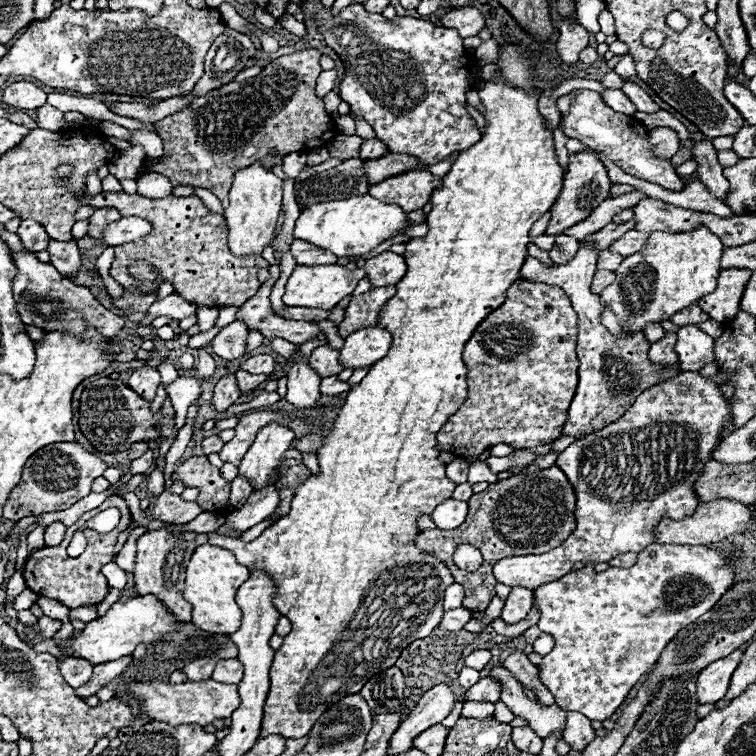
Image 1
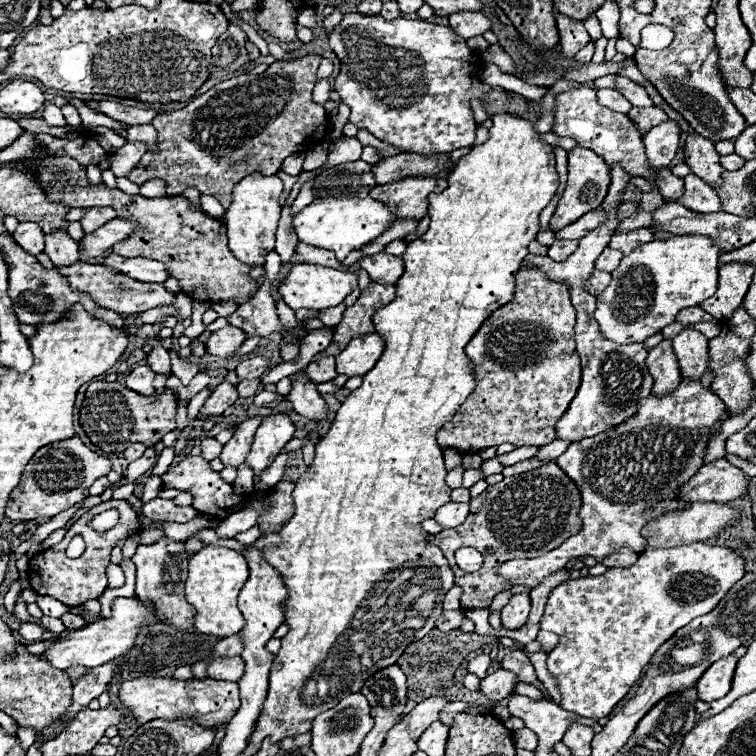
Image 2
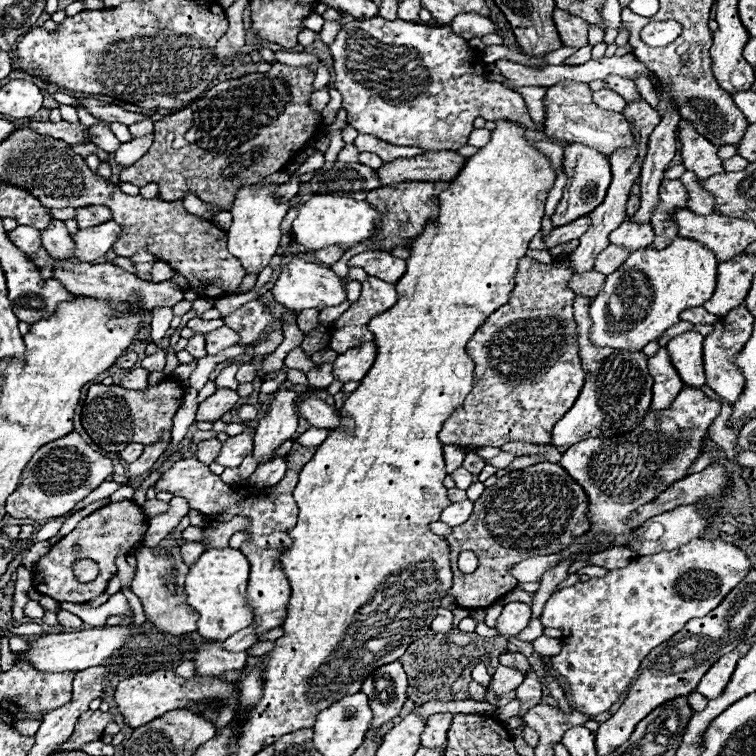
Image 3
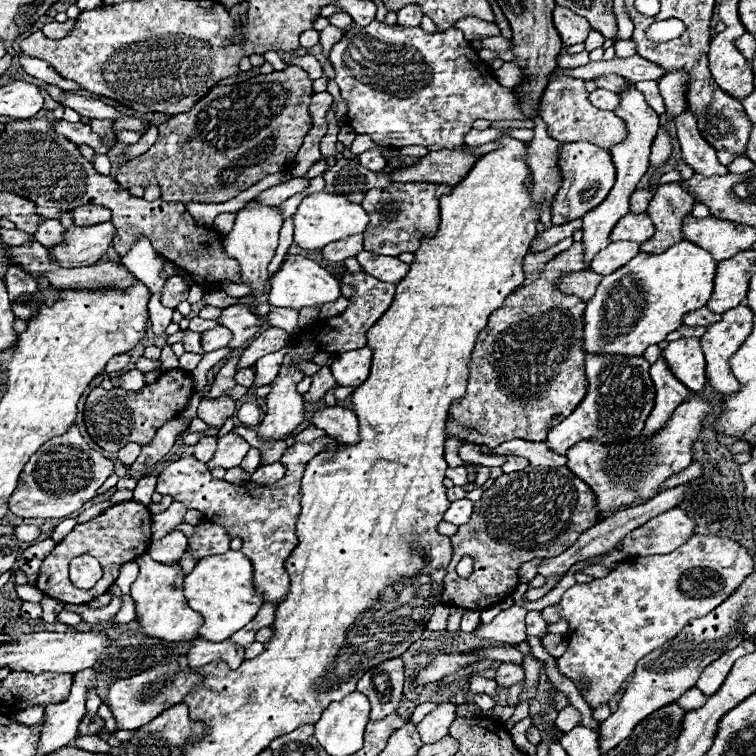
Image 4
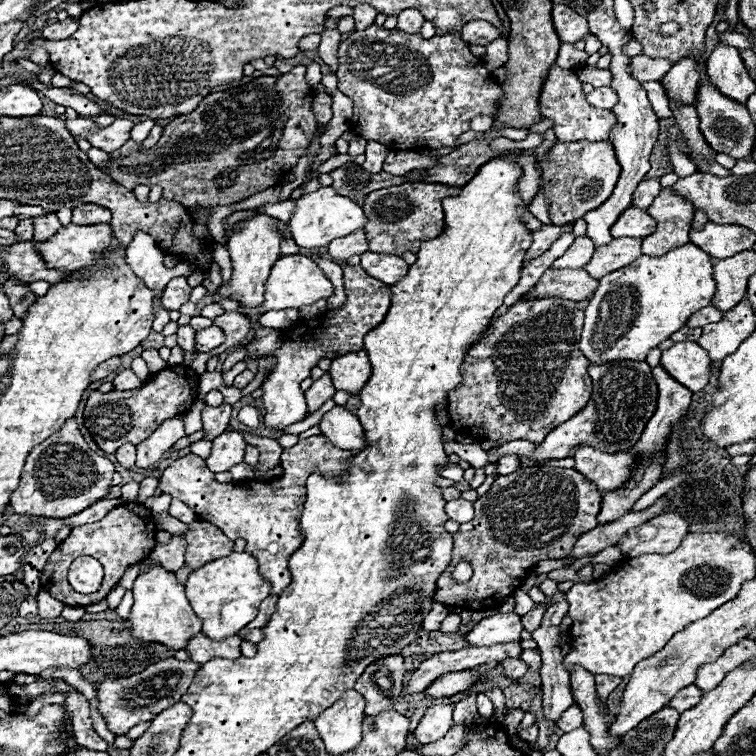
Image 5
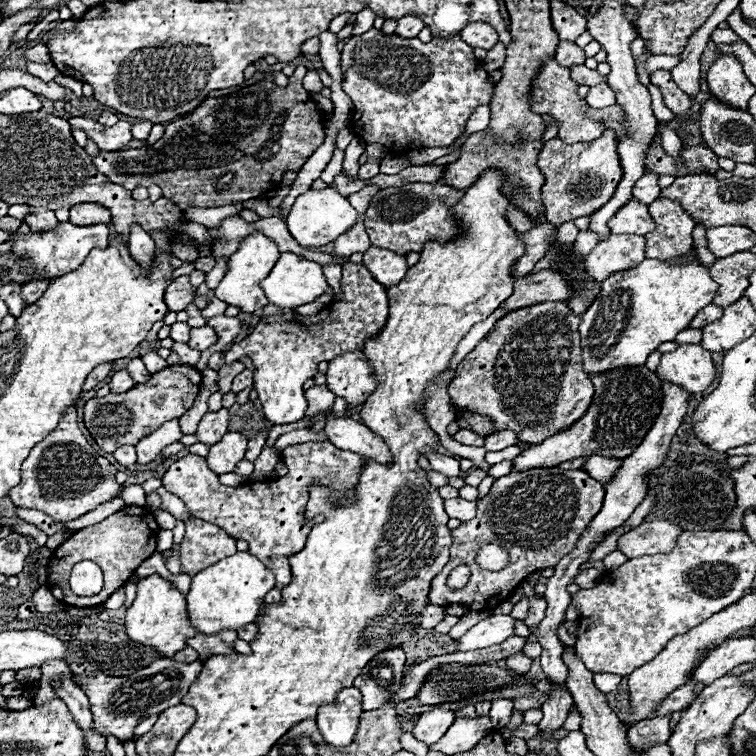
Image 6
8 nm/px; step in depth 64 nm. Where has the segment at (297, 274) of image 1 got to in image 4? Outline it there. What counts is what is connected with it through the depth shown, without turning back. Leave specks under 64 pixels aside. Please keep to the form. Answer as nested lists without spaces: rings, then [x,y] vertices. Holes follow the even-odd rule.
[[[288,256],[282,266],[272,274],[270,278],[270,292],[268,292],[268,304],[278,308],[304,308],[304,306],[316,306],[334,302],[340,296],[340,284],[334,276],[330,276],[324,268],[320,268],[314,260],[304,256]]]

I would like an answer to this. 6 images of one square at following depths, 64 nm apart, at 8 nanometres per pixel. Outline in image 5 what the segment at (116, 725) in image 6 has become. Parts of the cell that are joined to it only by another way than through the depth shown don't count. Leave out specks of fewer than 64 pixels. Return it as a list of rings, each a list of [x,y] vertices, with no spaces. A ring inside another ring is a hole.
[[[176,658],[158,660],[156,664],[148,666],[144,672],[128,676],[128,678],[116,678],[116,680],[104,680],[96,686],[96,700],[98,700],[98,714],[106,720],[106,726],[112,734],[124,736],[128,730],[140,722],[152,720],[162,710],[174,706],[180,702],[180,698],[186,694],[186,688],[194,682],[196,674],[194,662],[182,662]]]

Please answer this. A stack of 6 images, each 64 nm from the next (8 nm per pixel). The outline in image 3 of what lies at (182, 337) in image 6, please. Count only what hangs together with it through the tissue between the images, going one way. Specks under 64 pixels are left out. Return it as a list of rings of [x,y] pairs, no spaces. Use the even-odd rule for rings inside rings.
[[[194,334],[192,338],[188,338],[186,350],[194,356],[194,358],[204,358],[206,350],[204,350],[204,334]]]

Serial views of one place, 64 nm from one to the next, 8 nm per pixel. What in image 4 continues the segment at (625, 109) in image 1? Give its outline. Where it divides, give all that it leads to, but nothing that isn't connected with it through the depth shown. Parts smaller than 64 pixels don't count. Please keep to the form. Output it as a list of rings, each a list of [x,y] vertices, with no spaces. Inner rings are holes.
[[[596,88],[594,92],[590,92],[590,102],[592,106],[600,108],[600,110],[616,110],[618,108],[618,94],[612,90],[604,90],[604,88]]]

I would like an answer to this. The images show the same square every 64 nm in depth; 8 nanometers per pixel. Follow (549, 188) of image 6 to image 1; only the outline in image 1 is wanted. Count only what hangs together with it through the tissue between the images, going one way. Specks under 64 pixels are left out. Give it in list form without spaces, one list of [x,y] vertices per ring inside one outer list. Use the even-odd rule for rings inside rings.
[[[584,150],[584,152],[570,154],[570,164],[564,176],[564,186],[562,186],[558,200],[552,206],[552,218],[546,228],[546,234],[560,236],[564,234],[568,226],[574,226],[576,222],[582,222],[584,218],[588,218],[588,214],[592,214],[592,210],[610,196],[610,188],[612,188],[612,182],[608,178],[608,170],[594,152]]]

